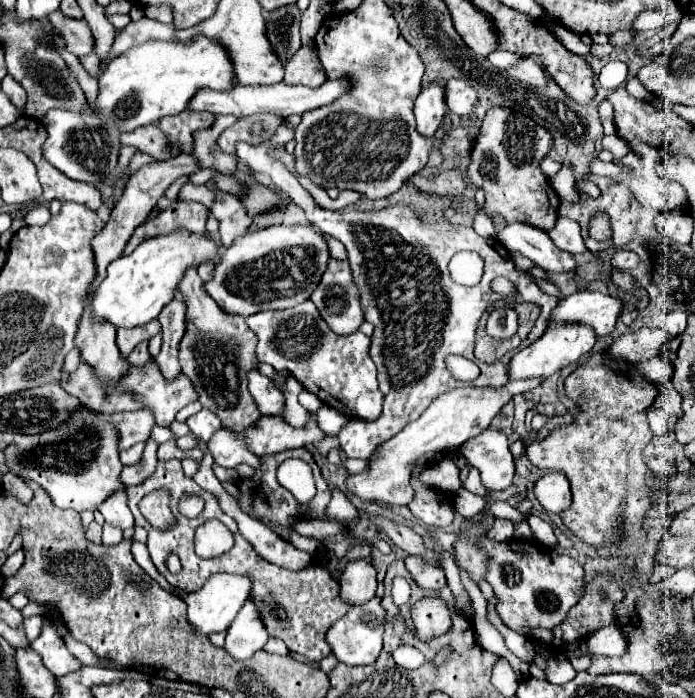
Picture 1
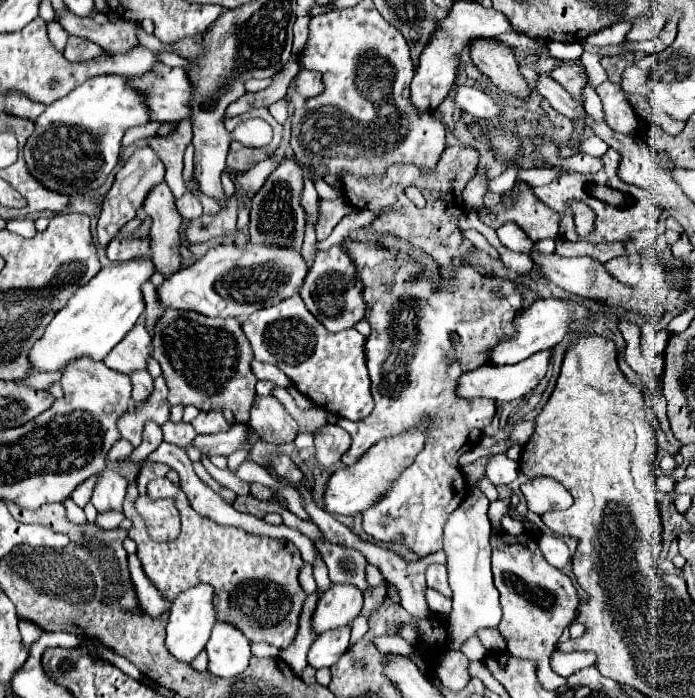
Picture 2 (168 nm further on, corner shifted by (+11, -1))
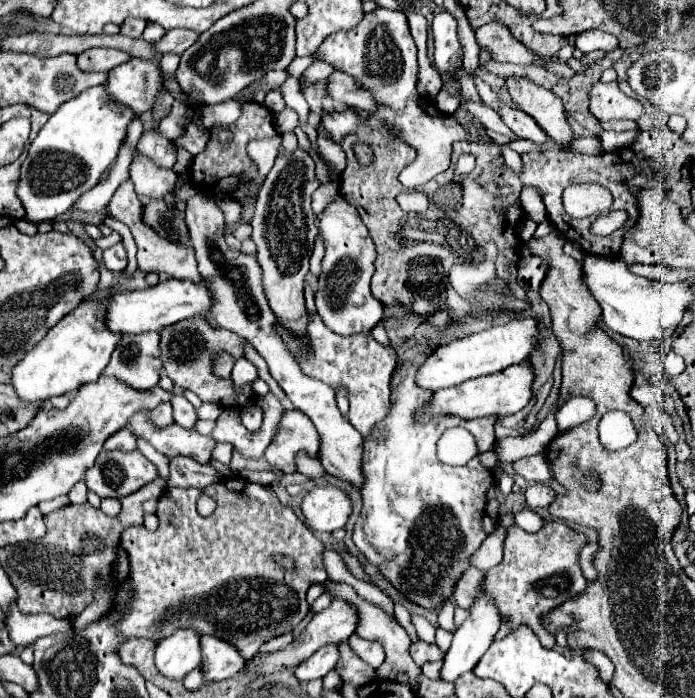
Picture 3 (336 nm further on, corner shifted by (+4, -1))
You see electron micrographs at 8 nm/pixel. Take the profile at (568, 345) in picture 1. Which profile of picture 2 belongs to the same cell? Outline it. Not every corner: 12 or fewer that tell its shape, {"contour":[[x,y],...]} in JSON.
{"contour":[[554,348],[518,364],[484,364],[460,378],[458,396],[500,402],[528,394]]}

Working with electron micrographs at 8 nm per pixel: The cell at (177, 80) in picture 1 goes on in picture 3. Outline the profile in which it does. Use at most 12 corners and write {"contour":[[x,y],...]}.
{"contour":[[93,86],[31,142],[21,220],[53,220],[115,162],[133,112]]}

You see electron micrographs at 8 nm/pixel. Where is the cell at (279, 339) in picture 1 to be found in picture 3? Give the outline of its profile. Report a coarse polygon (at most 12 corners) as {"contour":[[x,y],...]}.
{"contour":[[319,316],[307,336],[313,358],[281,326],[307,376],[349,390],[363,438],[391,408],[395,350],[371,336],[339,336]]}

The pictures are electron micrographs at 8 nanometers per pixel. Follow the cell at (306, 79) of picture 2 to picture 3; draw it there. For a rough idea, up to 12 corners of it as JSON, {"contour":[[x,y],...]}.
{"contour":[[345,72],[329,76],[329,96],[377,112],[379,102]]}

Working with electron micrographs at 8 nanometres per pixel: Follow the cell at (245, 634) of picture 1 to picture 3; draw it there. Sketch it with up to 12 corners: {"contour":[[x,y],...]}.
{"contour":[[201,636],[205,682],[235,676],[245,660],[235,646]]}

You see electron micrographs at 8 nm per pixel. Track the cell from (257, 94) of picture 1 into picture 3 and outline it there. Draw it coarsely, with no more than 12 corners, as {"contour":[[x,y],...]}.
{"contour":[[131,58],[105,86],[135,114],[157,108],[159,68]]}

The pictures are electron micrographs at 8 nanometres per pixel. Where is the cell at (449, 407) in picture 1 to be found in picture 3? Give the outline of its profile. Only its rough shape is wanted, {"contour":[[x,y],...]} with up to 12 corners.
{"contour":[[319,484],[303,498],[305,524],[317,532],[345,526],[349,498]]}

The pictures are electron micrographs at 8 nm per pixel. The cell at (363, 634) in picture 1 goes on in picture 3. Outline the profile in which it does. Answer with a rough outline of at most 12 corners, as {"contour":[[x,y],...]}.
{"contour":[[335,644],[319,648],[293,674],[299,682],[323,678],[335,668]]}

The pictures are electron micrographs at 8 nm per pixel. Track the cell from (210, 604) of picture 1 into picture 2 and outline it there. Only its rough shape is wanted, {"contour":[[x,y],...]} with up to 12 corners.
{"contour":[[210,584],[180,592],[166,648],[190,664],[216,624]]}

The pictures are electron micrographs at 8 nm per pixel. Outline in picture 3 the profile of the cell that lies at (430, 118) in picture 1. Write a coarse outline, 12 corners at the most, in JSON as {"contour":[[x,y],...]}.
{"contour":[[449,12],[433,18],[435,66],[455,74],[461,68],[457,20]]}

